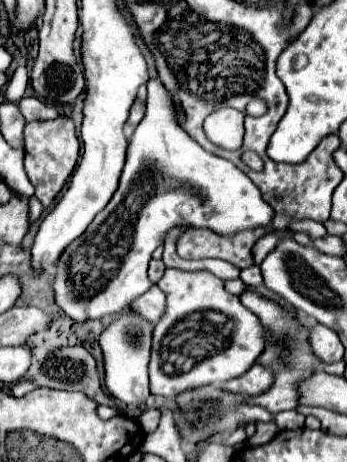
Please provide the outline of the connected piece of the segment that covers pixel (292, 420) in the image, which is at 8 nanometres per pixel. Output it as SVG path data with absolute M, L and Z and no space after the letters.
M289 410L275 415L274 422L280 430L296 430L304 427L305 418L296 410Z

